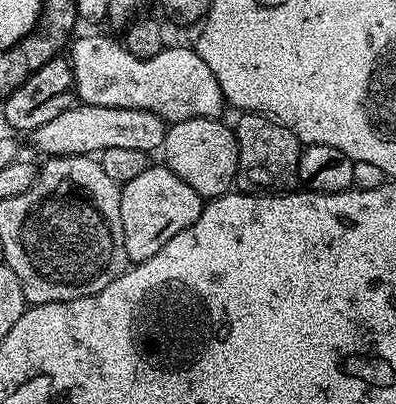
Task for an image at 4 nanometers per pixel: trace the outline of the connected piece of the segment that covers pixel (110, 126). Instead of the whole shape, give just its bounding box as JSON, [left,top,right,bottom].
[31,104,167,156]

